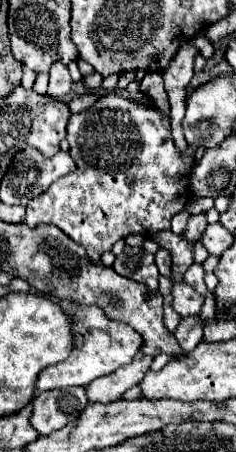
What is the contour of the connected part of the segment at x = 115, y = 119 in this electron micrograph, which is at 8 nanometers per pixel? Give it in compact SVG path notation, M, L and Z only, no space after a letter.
M104 95L100 97L92 107L88 107L86 111L82 113L76 113L68 119L68 143L70 143L70 155L72 159L76 161L76 171L58 179L58 183L52 183L48 191L44 191L42 195L34 197L30 203L28 203L28 211L26 211L26 223L30 227L36 227L38 223L50 223L50 225L56 225L60 227L68 237L72 237L78 245L82 245L88 253L88 257L92 261L100 261L102 253L110 251L112 245L118 241L118 239L124 239L128 235L144 235L144 237L154 237L158 231L164 231L164 229L170 229L170 219L184 211L186 205L190 203L192 199L192 193L190 193L190 175L192 175L192 169L194 169L194 155L196 155L196 147L186 147L184 151L178 151L176 145L174 145L174 139L172 139L172 133L170 133L170 119L166 115L162 115L156 107L150 107L150 105L140 105L140 103L134 103L126 97L120 97L120 95Z

